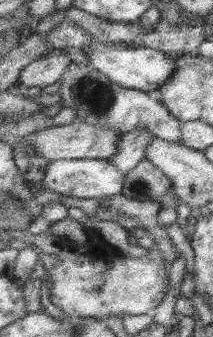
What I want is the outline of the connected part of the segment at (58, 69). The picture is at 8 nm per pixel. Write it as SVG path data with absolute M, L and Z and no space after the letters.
M49 54L43 56L21 72L19 82L22 89L31 86L43 88L59 82L63 73L66 73L67 68L71 66L71 62L71 58L49 58Z

